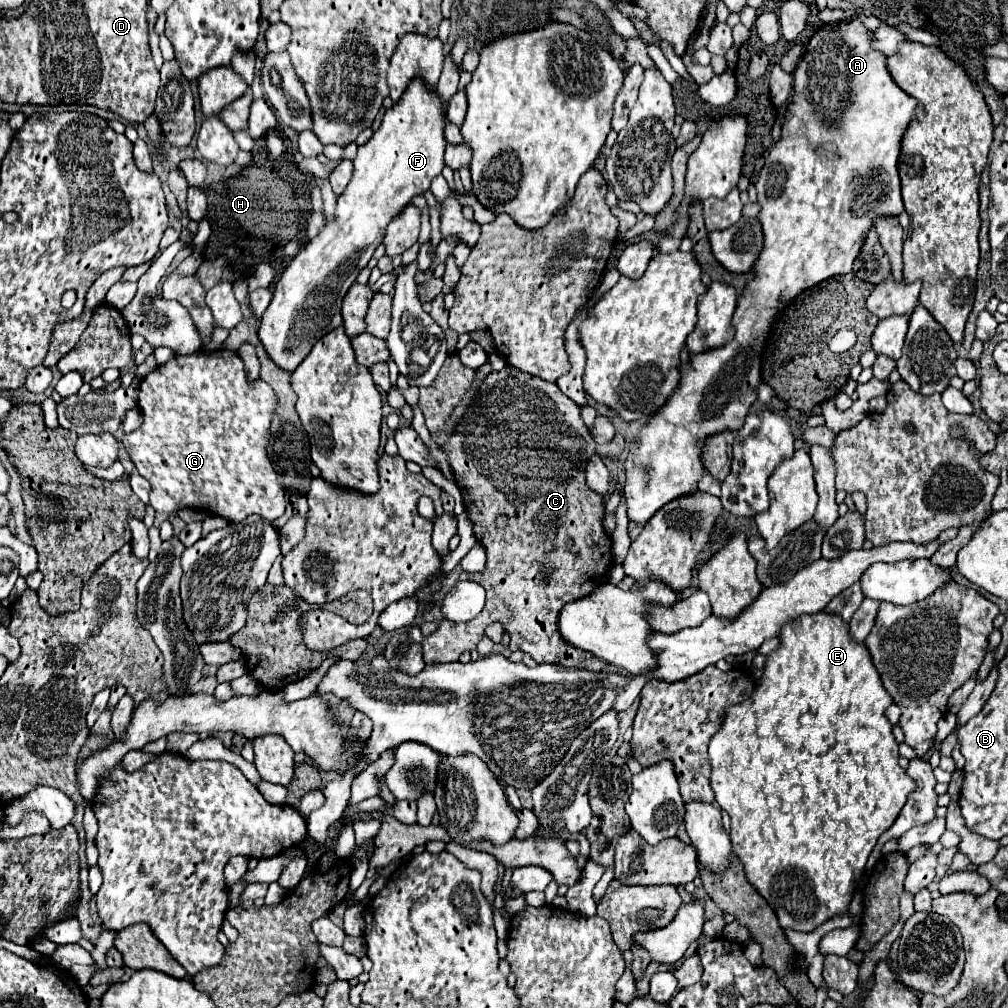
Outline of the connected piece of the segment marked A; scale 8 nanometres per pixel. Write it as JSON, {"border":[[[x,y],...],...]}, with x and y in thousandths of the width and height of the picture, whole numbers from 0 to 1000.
{"border":[[[851,21],[817,25],[802,43],[792,68],[788,70],[788,92],[776,124],[776,138],[764,148],[760,162],[750,180],[758,241],[748,261],[748,277],[732,295],[726,314],[728,336],[716,346],[704,350],[687,350],[683,362],[675,362],[673,386],[663,394],[661,402],[645,414],[645,418],[629,434],[621,453],[623,515],[641,519],[657,501],[690,487],[698,471],[696,443],[698,438],[716,428],[732,428],[756,380],[756,350],[766,330],[772,311],[792,295],[792,291],[845,269],[845,261],[855,247],[861,227],[873,213],[893,213],[897,209],[891,176],[891,154],[895,134],[907,116],[909,100],[885,80],[879,68],[879,57],[863,47],[863,31]]]}

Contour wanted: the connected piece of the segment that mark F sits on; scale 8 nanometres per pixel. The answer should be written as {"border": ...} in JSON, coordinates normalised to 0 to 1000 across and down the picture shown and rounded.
{"border":[[[415,78],[403,88],[399,98],[383,110],[377,128],[367,136],[367,140],[355,146],[351,160],[351,172],[343,186],[343,189],[333,199],[331,217],[323,217],[319,229],[308,237],[302,247],[288,259],[276,281],[272,283],[272,293],[266,307],[260,313],[260,320],[256,326],[256,334],[268,352],[268,356],[282,368],[292,368],[300,356],[308,350],[312,340],[319,336],[323,330],[339,322],[339,297],[357,273],[357,269],[365,263],[375,243],[379,243],[385,221],[399,211],[399,207],[409,199],[409,195],[425,189],[429,178],[437,174],[440,166],[440,146],[444,144],[440,138],[442,124],[442,108],[438,106],[433,90],[423,88],[423,84]]]}

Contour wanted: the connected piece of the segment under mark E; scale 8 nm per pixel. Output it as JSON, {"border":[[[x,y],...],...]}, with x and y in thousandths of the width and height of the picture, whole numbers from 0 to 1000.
{"border":[[[808,608],[808,610],[794,610],[792,614],[780,618],[774,624],[774,640],[770,646],[760,650],[758,670],[748,684],[748,688],[724,701],[716,713],[716,719],[712,727],[704,733],[702,741],[702,753],[706,759],[704,767],[704,781],[708,785],[710,797],[726,811],[726,844],[734,850],[740,862],[742,874],[752,882],[752,886],[762,894],[762,898],[768,902],[774,920],[790,922],[790,924],[808,924],[812,918],[821,914],[823,910],[841,904],[841,898],[845,894],[845,884],[849,872],[855,868],[861,848],[865,846],[871,830],[889,814],[893,803],[899,797],[899,791],[909,783],[907,775],[899,769],[899,765],[891,759],[891,737],[885,729],[885,719],[879,713],[879,703],[887,697],[885,691],[875,682],[873,670],[865,660],[865,652],[857,638],[849,638],[841,628],[841,618],[835,616],[829,608]]]}

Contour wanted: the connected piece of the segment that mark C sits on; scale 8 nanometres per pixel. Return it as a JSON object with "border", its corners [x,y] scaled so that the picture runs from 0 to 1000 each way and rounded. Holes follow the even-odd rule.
{"border":[[[500,364],[498,368],[488,368],[476,382],[476,386],[472,388],[470,392],[470,398],[468,402],[462,406],[460,414],[456,416],[454,424],[450,426],[450,430],[446,432],[446,436],[438,441],[440,449],[444,451],[444,459],[450,467],[450,475],[452,475],[452,481],[458,489],[458,495],[460,495],[460,503],[464,507],[464,513],[468,517],[468,523],[470,523],[470,531],[472,535],[476,537],[476,541],[482,545],[482,564],[476,566],[476,568],[456,568],[454,576],[472,576],[476,578],[480,584],[482,584],[482,602],[468,614],[468,616],[462,616],[462,618],[446,618],[446,616],[438,616],[438,620],[425,632],[421,632],[419,636],[419,642],[421,642],[421,656],[423,658],[444,658],[444,656],[454,656],[454,652],[460,648],[460,646],[468,646],[472,644],[474,636],[478,634],[480,630],[480,624],[490,618],[490,616],[496,616],[500,620],[500,624],[504,626],[506,630],[506,640],[504,644],[506,646],[520,646],[524,648],[532,658],[552,658],[552,660],[562,660],[562,662],[577,662],[577,664],[583,664],[583,666],[599,666],[599,662],[603,660],[601,656],[597,656],[595,652],[589,652],[587,648],[581,648],[579,644],[569,644],[569,640],[562,640],[562,636],[558,636],[558,630],[554,630],[554,608],[558,606],[558,602],[569,594],[577,594],[577,592],[583,592],[587,590],[595,580],[603,578],[603,572],[605,572],[605,566],[609,561],[609,553],[607,553],[607,535],[605,531],[599,527],[599,521],[597,521],[597,515],[599,515],[599,493],[589,489],[583,481],[581,481],[581,475],[579,475],[579,465],[581,465],[581,457],[589,451],[589,445],[591,445],[591,439],[589,436],[585,434],[585,428],[583,424],[579,422],[579,418],[575,416],[575,406],[573,402],[563,396],[552,380],[544,380],[536,374],[530,374],[530,372],[522,372],[522,370],[514,370],[514,366],[510,364]],[[494,511],[502,511],[504,513],[504,521],[500,525],[494,525],[492,523],[492,513]],[[567,535],[567,543],[563,545],[562,543],[562,537]]]}

